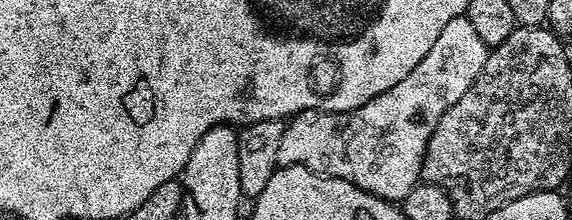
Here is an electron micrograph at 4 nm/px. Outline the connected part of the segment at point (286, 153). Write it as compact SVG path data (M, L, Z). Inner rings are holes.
M457 16L440 30L440 38L432 45L432 50L420 58L420 63L404 77L396 82L392 90L384 90L376 98L364 102L356 110L347 112L317 112L304 110L297 116L289 117L286 130L280 138L279 165L304 166L322 176L331 176L352 182L360 186L368 194L376 194L391 202L401 202L422 180L422 163L428 150L428 142L432 138L432 130L436 130L436 122L444 118L444 110L456 106L464 94L468 94L468 86L476 82L480 70L484 70L484 62L488 49L476 35L472 22L466 16Z

